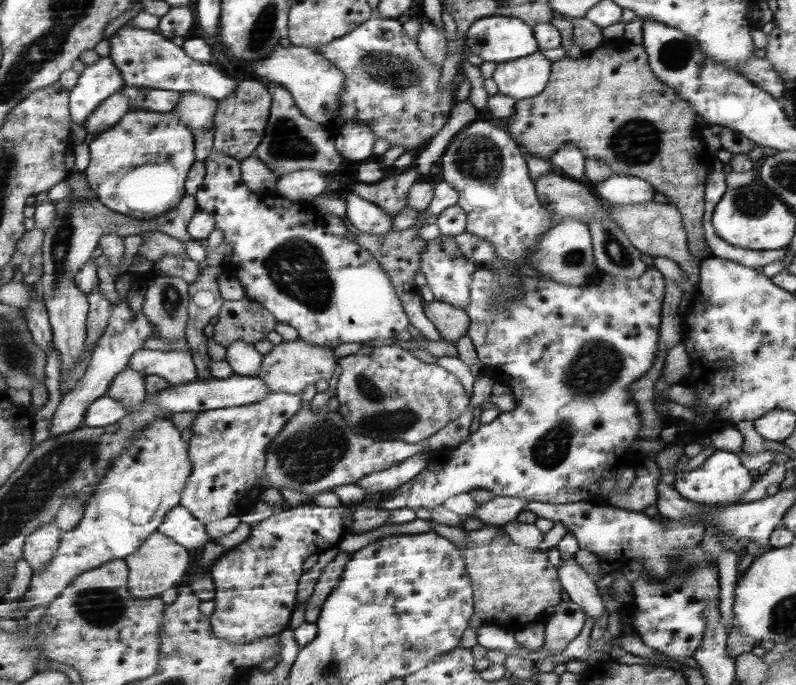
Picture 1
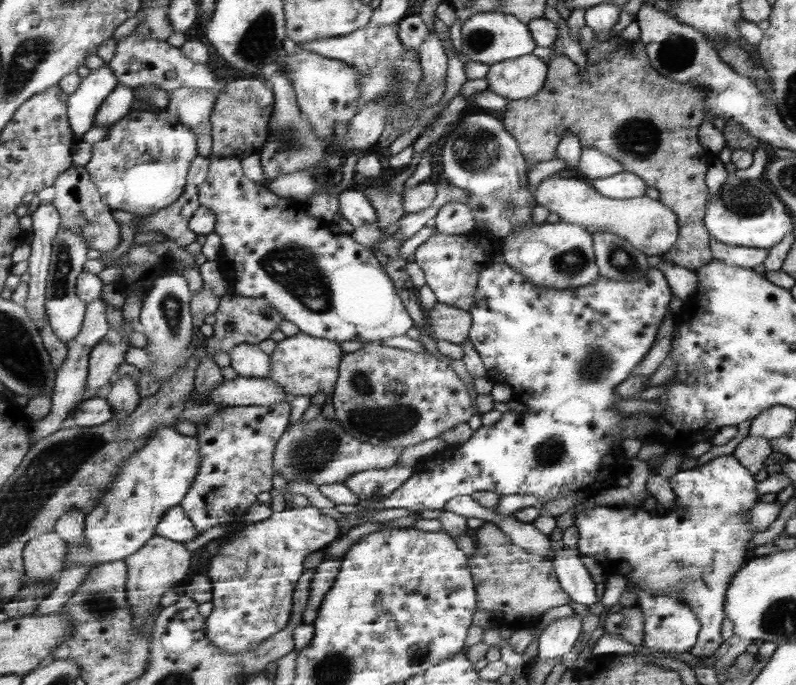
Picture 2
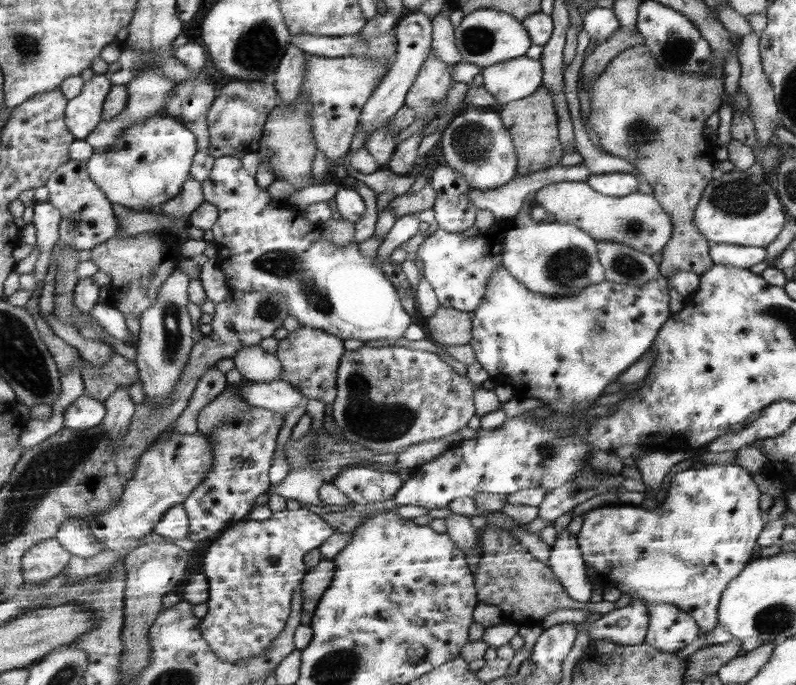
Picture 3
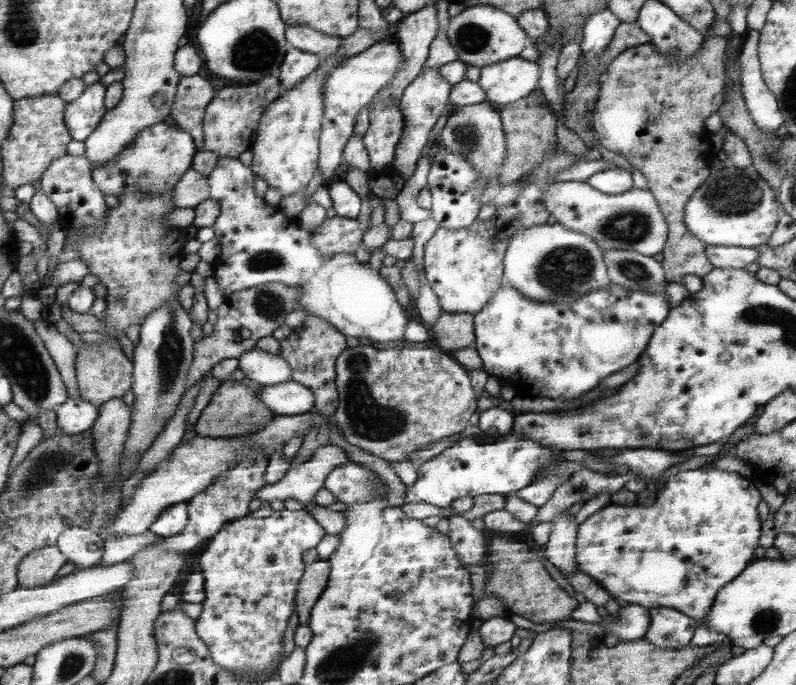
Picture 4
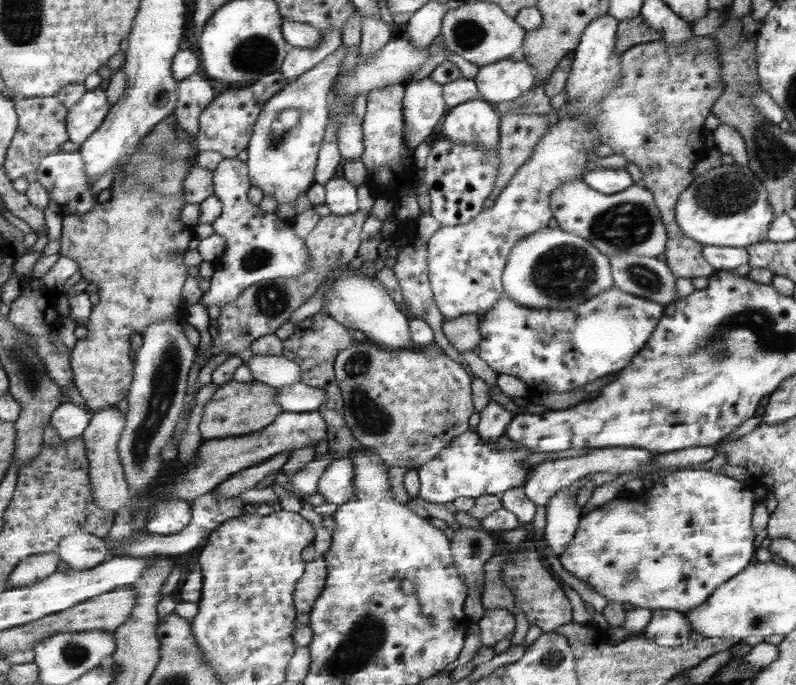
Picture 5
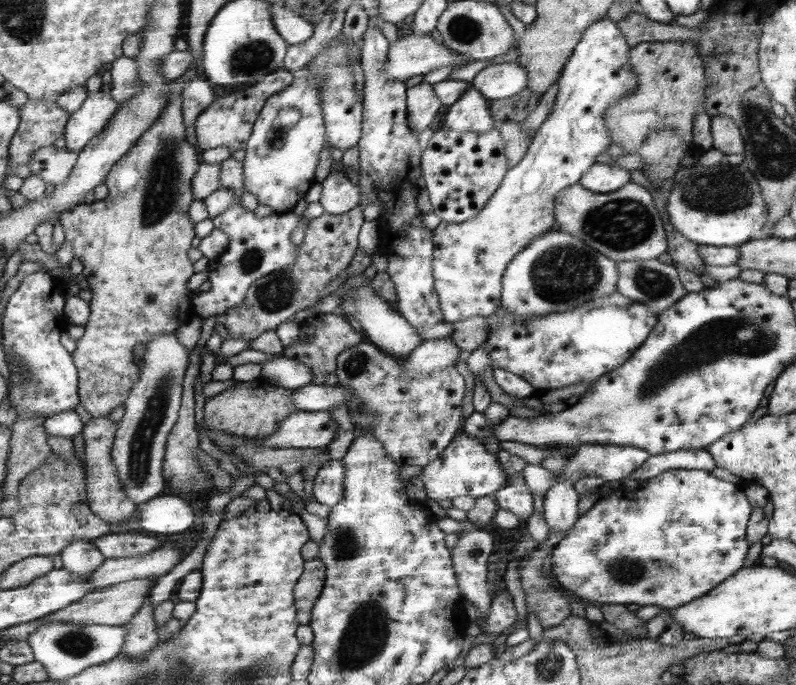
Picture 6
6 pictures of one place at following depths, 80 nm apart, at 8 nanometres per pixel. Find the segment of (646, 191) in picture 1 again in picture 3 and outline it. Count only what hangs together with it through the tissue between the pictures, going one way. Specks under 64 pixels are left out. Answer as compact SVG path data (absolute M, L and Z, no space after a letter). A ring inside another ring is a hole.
M611 172L611 174L593 174L589 176L586 184L598 194L621 198L629 196L631 192L637 192L639 180L631 174Z

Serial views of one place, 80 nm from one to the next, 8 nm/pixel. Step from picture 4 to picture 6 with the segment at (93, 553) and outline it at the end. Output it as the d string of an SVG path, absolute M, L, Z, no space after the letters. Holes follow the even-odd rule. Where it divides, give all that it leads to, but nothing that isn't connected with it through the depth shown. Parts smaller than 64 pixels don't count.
M75 540L60 554L63 567L80 578L90 578L107 560L92 541Z

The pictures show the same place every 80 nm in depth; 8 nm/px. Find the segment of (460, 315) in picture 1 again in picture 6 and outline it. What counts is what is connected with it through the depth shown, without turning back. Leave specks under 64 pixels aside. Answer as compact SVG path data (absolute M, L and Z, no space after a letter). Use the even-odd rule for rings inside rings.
M473 316L452 323L453 330L449 338L466 354L483 346L488 337L487 317Z

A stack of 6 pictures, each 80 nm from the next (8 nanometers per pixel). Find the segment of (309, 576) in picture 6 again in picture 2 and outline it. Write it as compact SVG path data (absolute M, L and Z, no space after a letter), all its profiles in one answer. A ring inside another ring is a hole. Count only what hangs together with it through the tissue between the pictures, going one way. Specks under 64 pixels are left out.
M341 557L325 558L315 568L309 583L309 596L307 606L302 612L302 623L312 624L318 616L319 605L322 604L323 597L334 584L335 577L341 566Z

